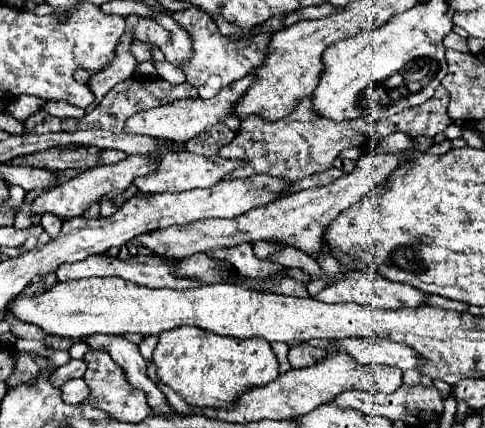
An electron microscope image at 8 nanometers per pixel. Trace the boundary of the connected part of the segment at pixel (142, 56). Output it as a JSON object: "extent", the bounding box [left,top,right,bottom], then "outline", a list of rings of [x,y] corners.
{"extent":[131,40,153,62],"outline":[[[131,40],[131,54],[137,62],[147,62],[153,58],[153,44],[147,44],[143,40]]]}

